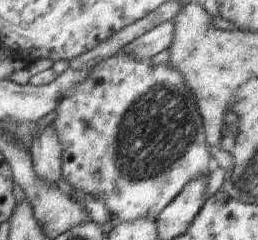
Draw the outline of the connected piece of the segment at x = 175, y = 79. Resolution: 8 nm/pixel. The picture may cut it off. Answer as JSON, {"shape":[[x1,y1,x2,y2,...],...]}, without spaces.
{"shape":[[117,54,111,58,107,58,93,67,90,76,79,84,72,95,65,97,58,105,57,116,52,126,58,133,60,144,62,145,62,177,72,185,73,189,81,190,96,197,103,202,105,207,110,211,112,217,118,217,121,222,130,222,139,218,151,218,156,220,157,216,163,209,167,207,179,195,187,182,195,178,208,177,210,147,206,142,206,131,199,113,193,92,187,87,181,73,175,68,159,63,157,66,150,62,150,59,138,62,133,56,128,54]]}

